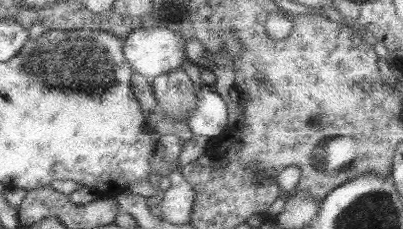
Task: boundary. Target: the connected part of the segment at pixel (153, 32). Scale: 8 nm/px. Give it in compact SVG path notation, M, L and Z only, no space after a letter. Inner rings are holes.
M144 27L133 29L121 41L123 59L130 65L134 74L141 75L149 84L156 76L180 68L180 63L186 60L183 50L184 41L170 29L164 27Z

